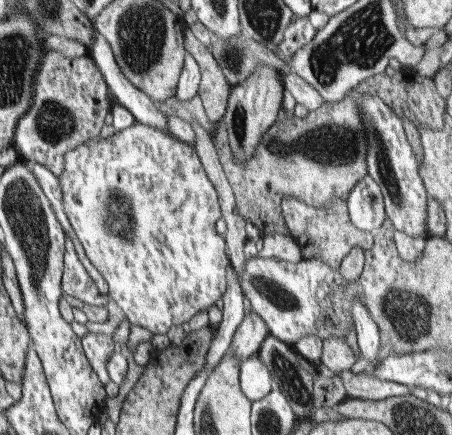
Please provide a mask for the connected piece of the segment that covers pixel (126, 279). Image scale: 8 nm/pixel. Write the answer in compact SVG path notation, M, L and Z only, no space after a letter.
M135 121L130 127L124 128L124 131L119 131L106 140L102 140L100 136L95 137L75 147L72 151L67 151L63 155L63 163L64 161L66 161L66 165L64 165L64 173L60 175L60 181L62 181L62 191L64 191L66 215L74 227L76 235L80 237L88 259L92 261L92 265L102 273L102 277L107 281L109 297L114 299L118 307L122 308L130 324L143 327L152 334L165 335L172 325L178 326L184 322L190 322L190 319L198 313L208 312L208 309L216 304L220 297L223 297L223 293L227 290L226 272L230 261L227 243L224 236L220 236L216 232L215 226L216 221L223 215L221 214L216 188L208 179L205 167L202 165L194 146L178 140L172 134L162 133L149 125L145 125L145 123Z

